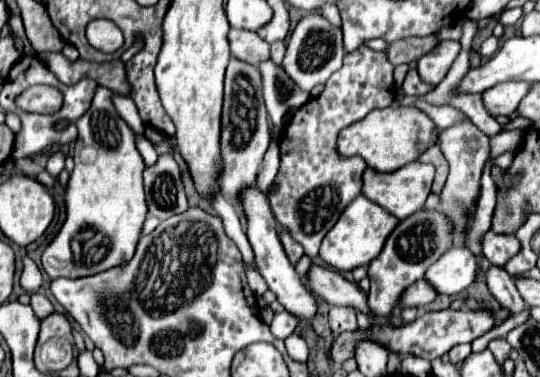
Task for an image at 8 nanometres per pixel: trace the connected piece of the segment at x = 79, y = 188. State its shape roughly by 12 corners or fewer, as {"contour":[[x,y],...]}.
{"contour":[[98,86],[76,120],[52,280],[128,262],[148,214],[136,134]]}

